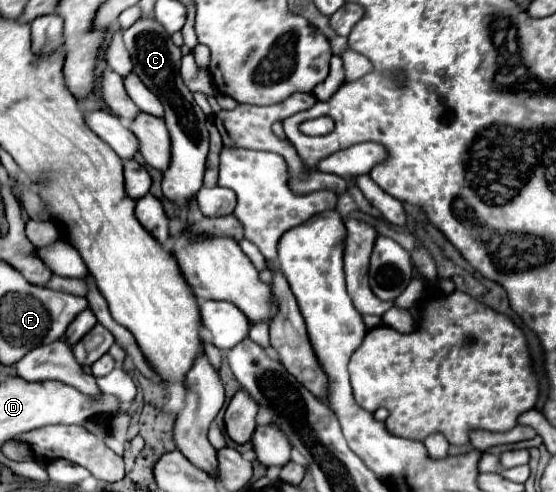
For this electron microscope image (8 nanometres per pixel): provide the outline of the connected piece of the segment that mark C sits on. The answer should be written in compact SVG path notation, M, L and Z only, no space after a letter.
M141 16L131 28L123 32L125 46L131 54L133 70L141 78L141 82L163 102L165 108L165 124L171 134L171 162L167 170L163 172L163 194L171 202L183 202L191 200L199 188L203 186L203 172L205 172L205 158L209 150L209 132L207 132L207 116L203 110L195 104L193 92L185 86L181 74L179 74L179 62L181 62L181 50L173 44L171 36L163 26L159 26L157 20Z

